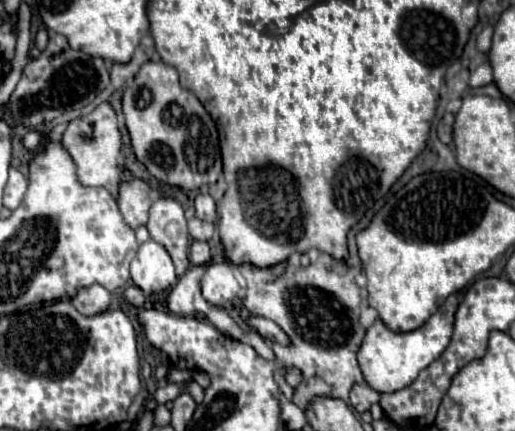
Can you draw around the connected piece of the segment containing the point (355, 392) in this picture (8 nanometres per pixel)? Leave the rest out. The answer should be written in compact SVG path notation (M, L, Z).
M354 384L350 390L350 404L362 414L370 410L372 404L380 402L380 394L374 392L368 384Z

